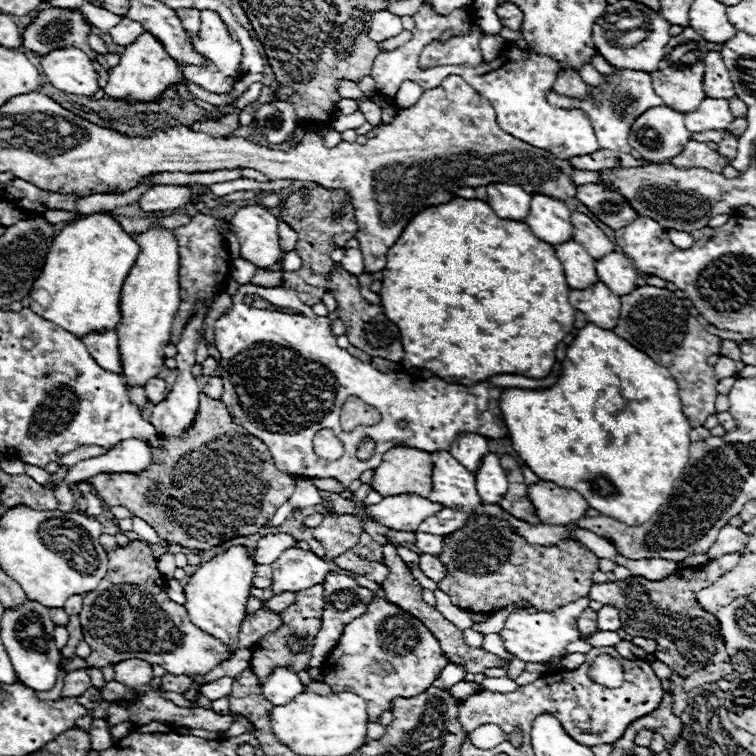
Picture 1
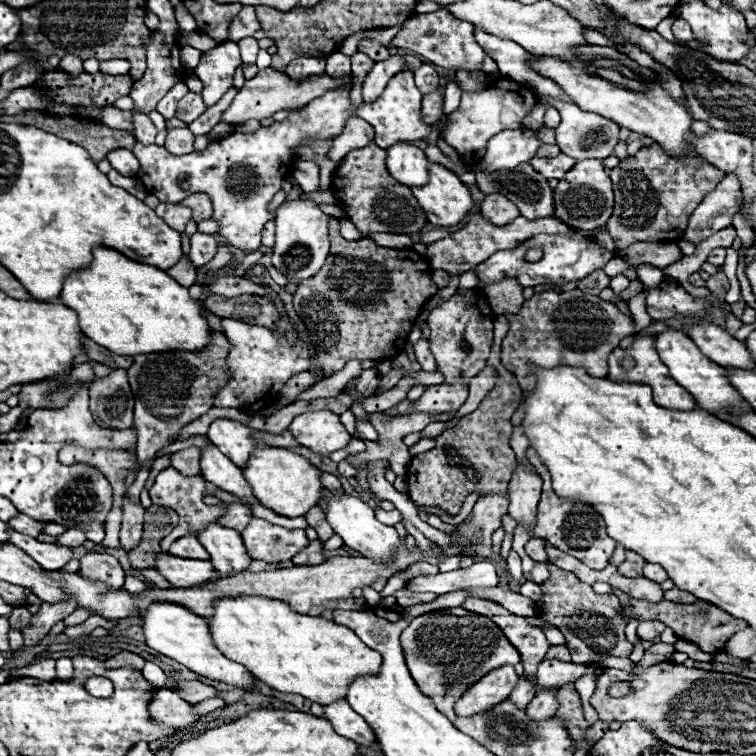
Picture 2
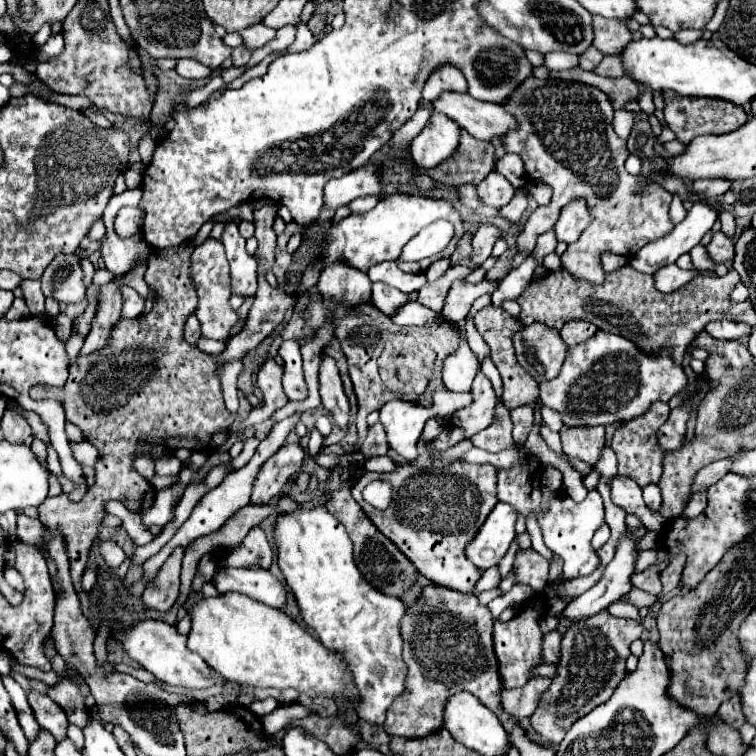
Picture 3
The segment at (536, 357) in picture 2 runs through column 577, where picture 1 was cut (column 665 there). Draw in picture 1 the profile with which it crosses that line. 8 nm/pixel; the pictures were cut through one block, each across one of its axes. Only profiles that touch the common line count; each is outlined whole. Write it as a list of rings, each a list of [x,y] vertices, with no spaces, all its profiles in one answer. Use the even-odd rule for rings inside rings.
[[[638,286],[630,294],[622,296],[622,312],[614,332],[662,366],[674,366],[674,378],[678,382],[678,388],[682,390],[682,410],[694,428],[702,426],[710,414],[716,414],[714,402],[718,396],[718,378],[714,376],[714,368],[706,364],[706,358],[712,354],[720,354],[720,340],[718,336],[708,334],[704,326],[700,326],[700,322],[688,314],[686,304],[682,304],[682,300],[674,296],[674,292],[656,286]]]

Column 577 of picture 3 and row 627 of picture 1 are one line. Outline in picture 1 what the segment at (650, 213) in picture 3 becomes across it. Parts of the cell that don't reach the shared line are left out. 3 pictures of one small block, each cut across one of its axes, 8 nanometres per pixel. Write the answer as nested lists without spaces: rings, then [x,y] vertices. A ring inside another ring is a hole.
[[[132,540],[128,546],[118,546],[108,552],[108,574],[100,580],[100,586],[92,594],[84,594],[84,608],[80,612],[80,624],[84,630],[84,640],[90,646],[90,656],[86,658],[88,668],[106,668],[128,658],[140,658],[150,664],[164,664],[170,674],[206,674],[216,664],[228,658],[228,648],[214,636],[196,628],[184,606],[172,602],[162,588],[164,576],[158,570],[158,560],[146,542]],[[266,608],[254,614],[246,614],[241,624],[238,648],[251,648],[268,632],[274,632],[280,626],[280,616],[268,612]]]

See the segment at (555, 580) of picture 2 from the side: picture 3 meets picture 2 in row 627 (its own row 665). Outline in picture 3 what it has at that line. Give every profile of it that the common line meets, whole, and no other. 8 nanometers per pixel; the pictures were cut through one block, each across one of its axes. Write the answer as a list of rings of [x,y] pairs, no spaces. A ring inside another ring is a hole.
[[[608,610],[598,612],[592,618],[574,622],[562,636],[562,656],[556,664],[552,684],[544,690],[536,712],[530,716],[530,726],[548,746],[558,746],[564,740],[568,728],[596,706],[606,702],[618,682],[626,674],[626,658],[630,656],[630,644],[640,638],[642,624],[630,618],[616,618]]]

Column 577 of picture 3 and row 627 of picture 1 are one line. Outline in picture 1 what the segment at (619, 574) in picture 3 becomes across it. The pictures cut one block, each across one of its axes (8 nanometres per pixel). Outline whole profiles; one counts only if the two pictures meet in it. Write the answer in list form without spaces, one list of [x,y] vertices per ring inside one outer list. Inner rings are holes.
[[[602,606],[598,610],[598,630],[618,630],[620,626],[620,610],[614,606]]]

